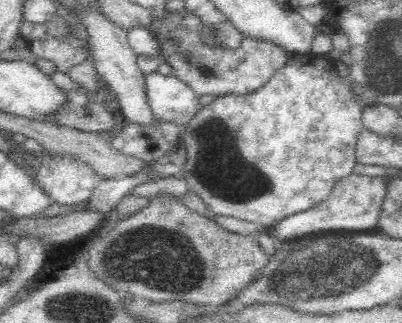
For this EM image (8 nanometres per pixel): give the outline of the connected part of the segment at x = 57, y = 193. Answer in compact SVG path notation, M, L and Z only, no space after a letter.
M46 155L35 175L52 203L67 206L89 200L103 179L86 163L70 156Z

